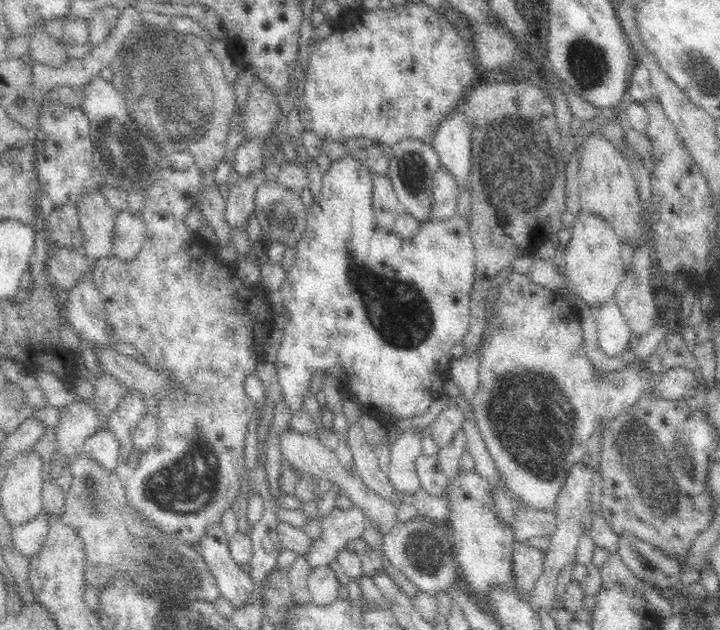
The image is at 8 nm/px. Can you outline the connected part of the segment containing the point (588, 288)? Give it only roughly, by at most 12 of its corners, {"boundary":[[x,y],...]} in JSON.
{"boundary":[[581,211],[563,261],[588,306],[613,298],[625,275],[622,238]]}

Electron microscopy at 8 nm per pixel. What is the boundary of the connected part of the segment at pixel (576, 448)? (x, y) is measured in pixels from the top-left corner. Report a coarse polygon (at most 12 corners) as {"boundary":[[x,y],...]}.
{"boundary":[[513,268],[470,402],[508,491],[558,516],[601,423],[697,394],[601,375],[564,298]]}

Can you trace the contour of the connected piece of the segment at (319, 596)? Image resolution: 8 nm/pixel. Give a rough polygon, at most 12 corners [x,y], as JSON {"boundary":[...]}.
{"boundary":[[329,567],[307,579],[311,602],[328,606],[339,598],[338,579]]}

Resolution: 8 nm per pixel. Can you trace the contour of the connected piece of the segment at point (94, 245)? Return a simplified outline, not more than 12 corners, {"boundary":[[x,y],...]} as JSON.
{"boundary":[[104,191],[76,204],[82,251],[91,259],[113,254],[117,213]]}

